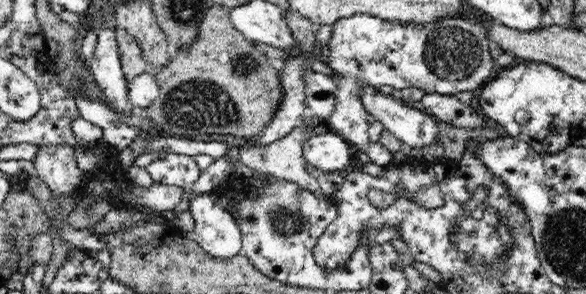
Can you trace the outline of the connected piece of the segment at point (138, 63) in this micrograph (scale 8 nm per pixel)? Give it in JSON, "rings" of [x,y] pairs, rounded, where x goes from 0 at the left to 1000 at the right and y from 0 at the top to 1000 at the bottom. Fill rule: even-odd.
{"rings":[[[200,92],[196,102],[201,133],[203,211],[206,214],[206,245],[217,276],[225,272],[237,252],[254,241],[249,201],[244,197],[237,150],[230,143],[227,122],[217,116],[213,102]]]}

